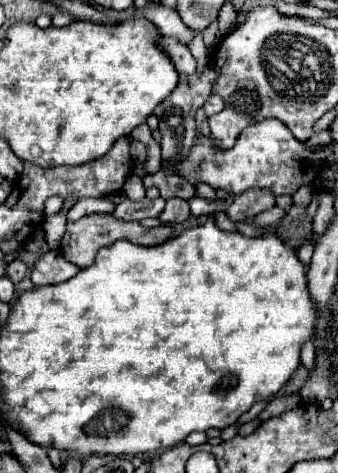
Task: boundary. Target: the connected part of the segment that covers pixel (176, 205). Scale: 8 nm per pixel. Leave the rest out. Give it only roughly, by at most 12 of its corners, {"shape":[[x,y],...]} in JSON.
{"shape":[[169,198],[161,222],[183,222],[189,216],[189,202]]}

